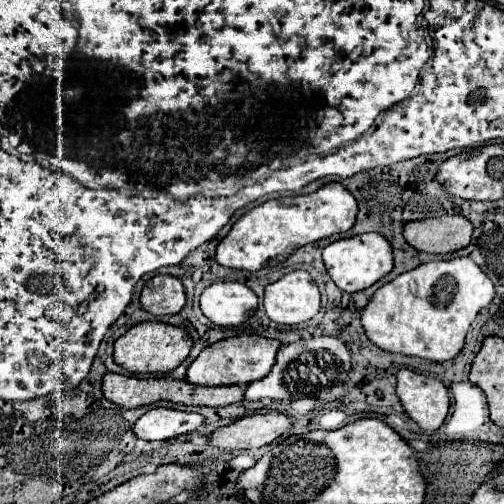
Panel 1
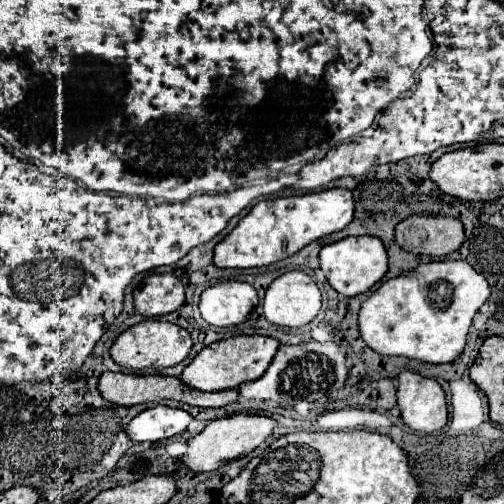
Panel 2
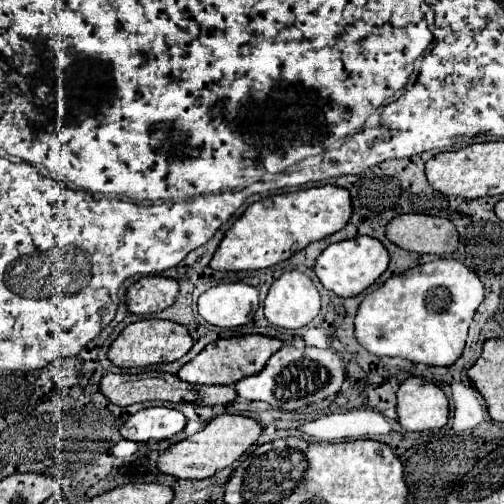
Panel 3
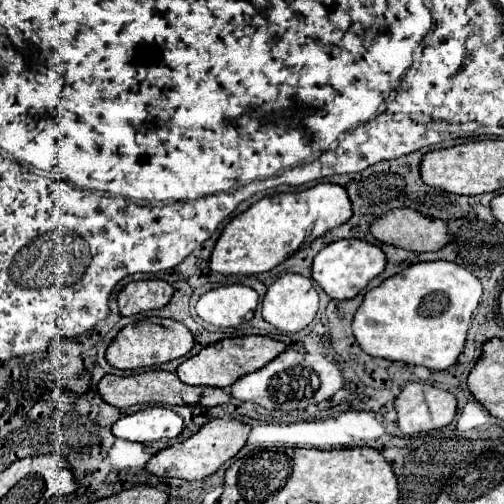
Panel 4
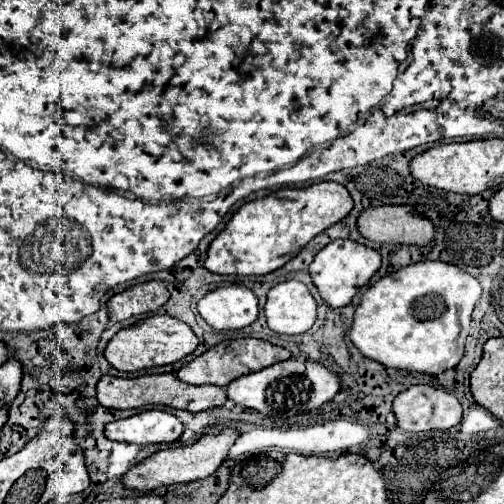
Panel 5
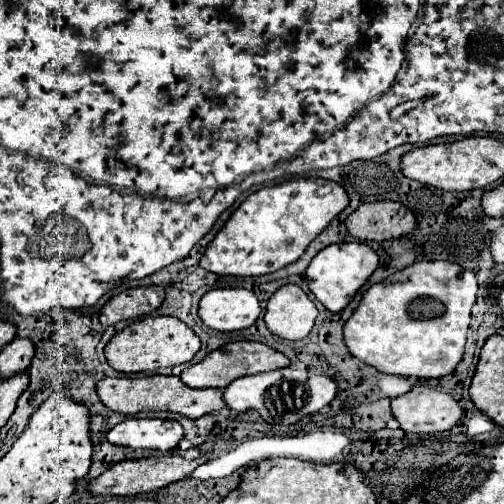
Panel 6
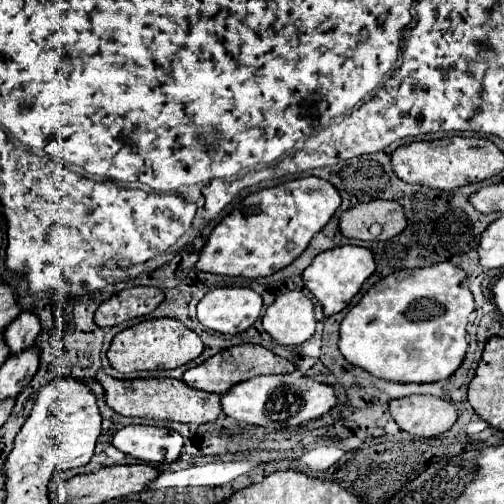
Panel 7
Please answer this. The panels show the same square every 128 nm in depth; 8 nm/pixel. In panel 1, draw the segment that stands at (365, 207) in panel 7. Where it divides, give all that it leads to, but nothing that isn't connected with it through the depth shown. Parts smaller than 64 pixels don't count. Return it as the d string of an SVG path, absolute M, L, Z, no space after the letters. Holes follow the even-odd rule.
M460 214L424 218L408 224L408 228L404 230L404 238L416 250L432 254L448 254L466 248L470 244L472 224L468 218Z

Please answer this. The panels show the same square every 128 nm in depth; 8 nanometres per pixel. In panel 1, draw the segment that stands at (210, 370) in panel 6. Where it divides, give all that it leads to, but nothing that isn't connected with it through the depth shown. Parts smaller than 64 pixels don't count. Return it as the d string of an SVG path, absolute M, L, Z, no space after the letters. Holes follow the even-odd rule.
M242 334L242 336L220 340L198 354L198 358L188 368L186 380L196 386L232 386L232 384L246 386L254 380L264 378L272 370L278 348L280 348L278 340L256 336L256 334Z

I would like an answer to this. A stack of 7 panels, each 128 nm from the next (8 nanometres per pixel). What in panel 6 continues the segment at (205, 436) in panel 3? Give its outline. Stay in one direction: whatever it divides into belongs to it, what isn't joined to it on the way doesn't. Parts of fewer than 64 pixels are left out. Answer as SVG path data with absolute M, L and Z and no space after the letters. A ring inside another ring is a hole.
M206 452L194 460L188 460L188 458L182 458L176 454L166 454L166 456L158 456L158 458L152 456L152 458L118 462L110 470L106 470L104 474L100 474L96 480L90 482L90 492L104 494L104 496L136 496L136 494L144 494L144 492L154 492L172 482L188 478L198 466L206 464L210 458L212 458L212 452Z

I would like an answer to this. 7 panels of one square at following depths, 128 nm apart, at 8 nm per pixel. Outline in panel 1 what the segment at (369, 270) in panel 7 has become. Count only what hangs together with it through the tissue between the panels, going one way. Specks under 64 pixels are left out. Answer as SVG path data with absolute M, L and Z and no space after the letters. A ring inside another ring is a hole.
M372 232L336 240L336 242L328 244L324 248L322 256L324 256L324 264L326 264L330 278L344 292L364 290L364 288L372 286L374 282L378 282L380 278L384 278L386 274L390 274L392 268L394 268L394 248L392 248L392 244L388 240L384 240L384 236L372 234Z

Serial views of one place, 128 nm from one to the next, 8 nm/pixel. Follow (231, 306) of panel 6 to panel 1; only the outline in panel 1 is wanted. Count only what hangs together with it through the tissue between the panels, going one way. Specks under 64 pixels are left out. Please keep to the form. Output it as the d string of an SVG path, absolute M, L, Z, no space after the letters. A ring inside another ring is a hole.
M216 282L200 296L204 316L216 326L238 326L254 314L256 306L256 294L240 282Z

